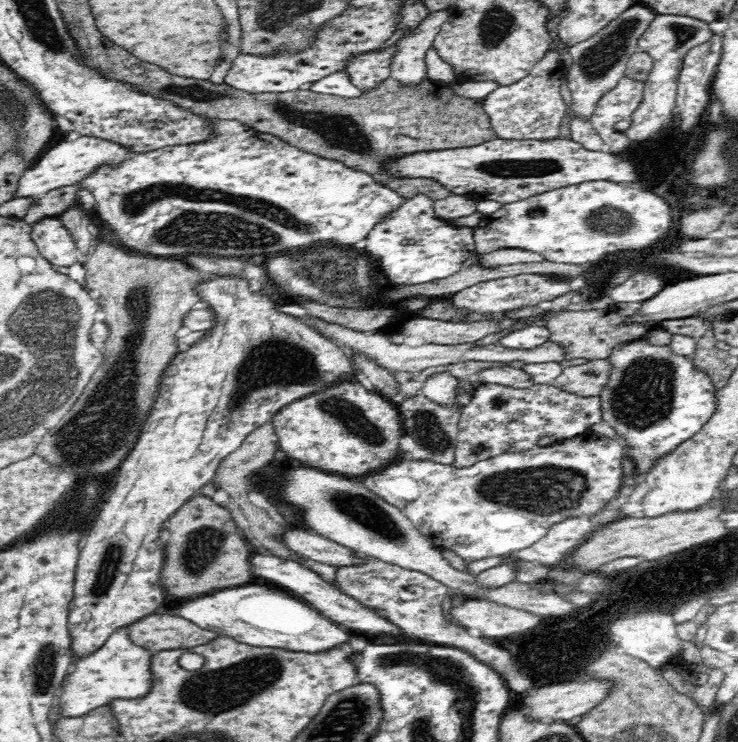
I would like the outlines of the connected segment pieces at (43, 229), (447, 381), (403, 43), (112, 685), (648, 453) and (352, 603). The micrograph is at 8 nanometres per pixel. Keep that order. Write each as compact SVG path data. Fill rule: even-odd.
M46 217L31 226L31 237L39 253L54 266L72 266L78 260L69 230L57 217Z
M436 373L430 376L424 386L420 390L420 394L428 399L442 405L458 405L458 407L465 407L464 403L460 402L459 392L457 392L457 384L459 379L446 373Z
M450 9L429 12L418 28L404 34L396 42L396 54L390 62L391 77L402 83L418 87L427 78L426 51L433 46L444 22L449 19Z
M127 627L112 632L108 640L94 652L73 660L72 667L60 686L56 697L60 715L77 717L88 714L91 710L110 704L116 698L142 698L152 688L150 673L152 652L134 644L128 637Z
M645 337L634 342L620 344L611 351L608 358L611 366L608 384L600 392L603 423L617 431L623 437L621 441L626 447L626 459L634 461L636 473L646 474L654 461L678 447L685 440L695 436L708 423L708 419L716 410L716 388L707 372L694 366L694 359L680 357L669 346L650 344Z
M254 552L250 561L252 561L252 571L256 576L268 578L268 580L280 584L282 588L292 590L298 598L302 598L303 602L306 600L308 605L322 613L332 622L344 624L344 626L348 626L352 630L360 630L360 632L366 632L366 634L396 634L396 636L402 634L402 629L390 623L386 617L378 615L377 612L364 606L359 600L352 598L350 595L340 591L336 586L324 581L318 573L304 567L301 563L286 560L267 552Z

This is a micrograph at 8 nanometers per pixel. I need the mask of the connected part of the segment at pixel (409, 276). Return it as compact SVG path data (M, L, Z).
M416 194L384 216L368 236L357 245L372 260L380 264L392 286L426 284L456 274L463 262L476 254L473 229L454 226L452 221L435 215L434 200L425 194Z

